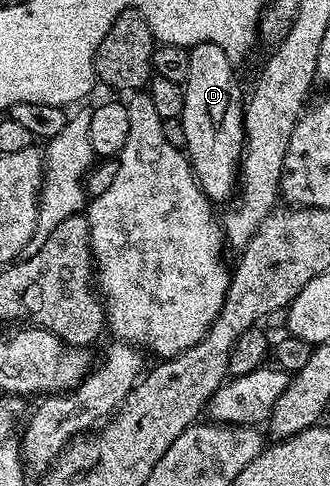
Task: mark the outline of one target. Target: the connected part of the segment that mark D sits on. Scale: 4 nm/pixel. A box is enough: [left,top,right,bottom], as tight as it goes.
[180,43,245,203]

